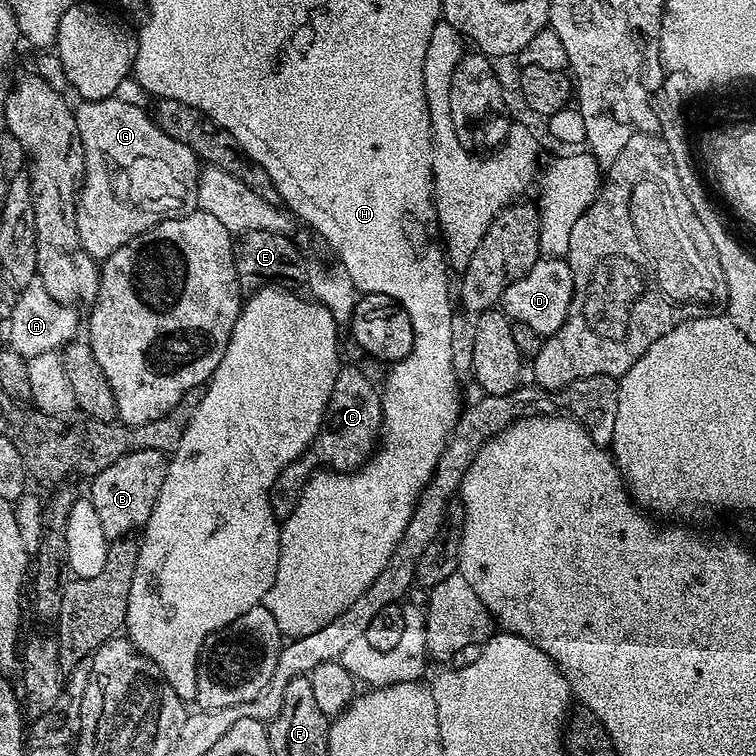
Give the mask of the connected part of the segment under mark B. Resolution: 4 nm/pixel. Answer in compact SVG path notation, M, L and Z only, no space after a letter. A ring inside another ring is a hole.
M138 450L118 458L118 462L110 462L106 470L91 477L90 499L98 510L98 519L102 522L102 530L108 541L125 539L135 528L136 531L143 529L154 510L154 502L158 502L168 462L169 457L158 450Z

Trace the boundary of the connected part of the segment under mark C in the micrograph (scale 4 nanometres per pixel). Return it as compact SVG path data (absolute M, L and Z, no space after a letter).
M341 367L338 378L334 382L334 390L330 394L328 411L324 414L324 422L320 425L320 433L312 439L312 447L304 455L298 457L290 466L286 466L278 474L274 486L270 490L272 513L278 518L289 516L298 506L300 493L304 491L304 483L317 470L333 472L355 472L361 464L365 464L378 444L380 434L380 398L381 393L368 381L368 376L360 368Z

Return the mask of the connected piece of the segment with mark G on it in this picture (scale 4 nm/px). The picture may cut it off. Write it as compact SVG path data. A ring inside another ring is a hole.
M109 98L106 100L85 100L79 106L81 108L77 107L75 113L76 121L80 123L80 137L82 138L82 146L84 147L84 178L82 187L78 193L76 229L80 235L82 246L90 253L93 260L97 262L107 260L110 254L114 254L114 250L126 246L126 242L130 242L138 234L150 230L155 224L160 223L161 220L173 220L179 216L185 216L186 214L197 211L198 178L200 177L202 164L194 154L194 150L190 150L190 146L178 142L178 138L170 138L170 134L163 132L149 113L148 116L144 113L145 109L141 105L122 102L118 98Z

